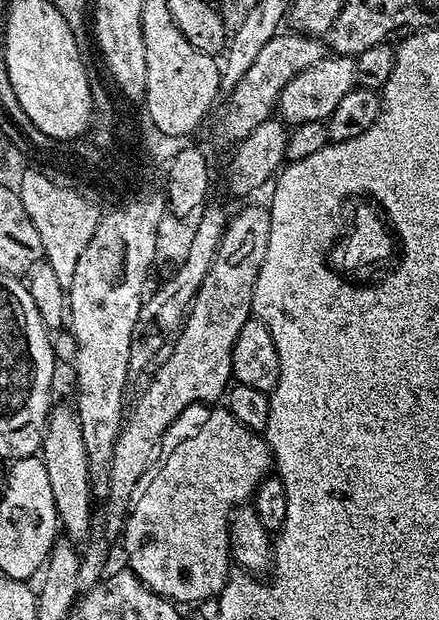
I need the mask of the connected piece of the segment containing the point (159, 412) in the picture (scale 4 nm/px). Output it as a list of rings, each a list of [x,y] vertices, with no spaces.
[[[252,204],[229,219],[228,228],[218,246],[218,254],[210,266],[210,272],[206,278],[202,278],[202,286],[198,286],[198,294],[194,294],[194,302],[188,307],[180,333],[151,373],[152,381],[141,390],[136,405],[133,408],[131,405],[123,417],[106,475],[109,500],[104,504],[104,521],[91,529],[90,539],[82,548],[78,570],[81,589],[87,590],[99,584],[105,575],[108,540],[121,535],[130,501],[138,485],[149,475],[153,467],[152,455],[163,442],[168,427],[191,404],[212,406],[219,401],[216,400],[219,396],[221,399],[227,393],[232,380],[234,342],[238,342],[238,330],[242,330],[242,326],[246,326],[252,316],[254,286],[258,282],[258,270],[262,270],[269,242],[270,214],[267,207],[259,208]]]

